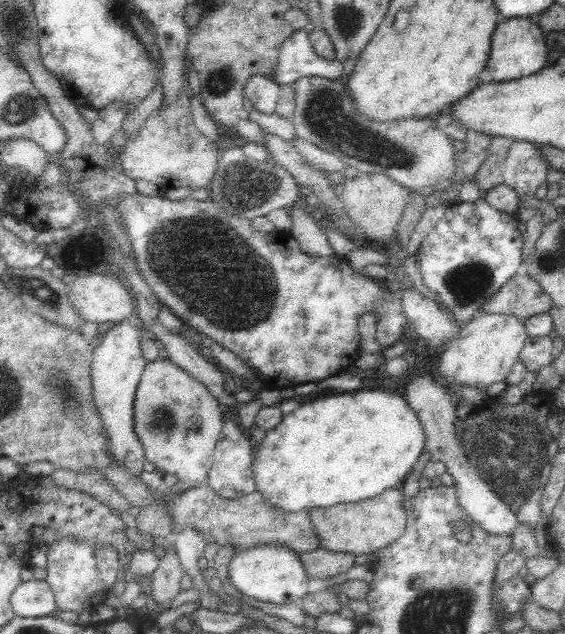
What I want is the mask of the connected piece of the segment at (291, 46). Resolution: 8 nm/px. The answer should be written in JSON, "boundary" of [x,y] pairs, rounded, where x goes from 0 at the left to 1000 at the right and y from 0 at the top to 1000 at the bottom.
{"boundary":[[[543,50],[517,54],[497,77],[496,99],[481,121],[487,131],[520,132],[542,121],[602,126],[605,103],[581,103],[579,96],[563,90]]]}

